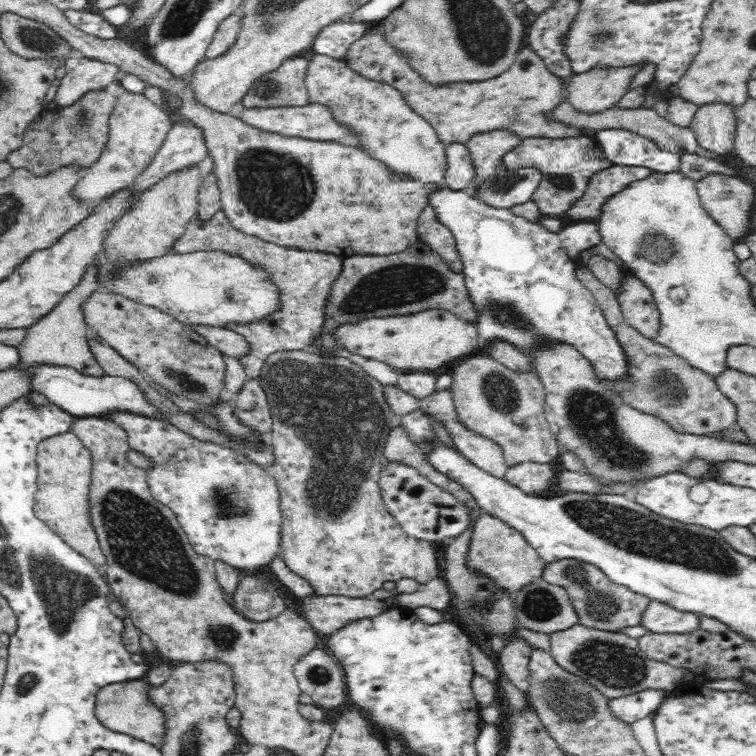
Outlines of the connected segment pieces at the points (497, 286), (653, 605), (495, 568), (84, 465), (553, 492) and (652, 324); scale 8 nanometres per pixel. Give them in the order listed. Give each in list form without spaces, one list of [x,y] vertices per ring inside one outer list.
[[[452,188],[432,194],[430,205],[436,207],[440,221],[452,230],[456,238],[465,265],[463,273],[466,275],[466,284],[482,313],[482,318],[477,324],[479,352],[483,352],[485,344],[490,339],[508,341],[523,352],[536,337],[568,341],[595,364],[600,377],[610,382],[632,384],[635,370],[628,351],[622,347],[615,329],[608,324],[594,297],[586,289],[582,289],[573,275],[579,265],[579,255],[584,249],[605,244],[603,233],[596,221],[580,220],[578,224],[565,228],[559,236],[556,236],[548,234],[538,224],[514,216],[509,209],[487,205],[467,190]]]
[[[658,601],[650,602],[644,614],[644,626],[654,633],[690,634],[700,629],[704,615],[676,610]]]
[[[486,512],[476,522],[476,530],[472,534],[470,564],[496,579],[500,585],[512,589],[512,592],[516,592],[525,584],[538,581],[544,570],[536,550],[526,540],[524,533],[502,517]]]
[[[70,430],[41,440],[37,444],[34,458],[37,479],[33,494],[33,515],[76,552],[85,556],[94,568],[104,571],[107,564],[106,555],[100,550],[98,535],[92,523],[90,488],[94,459],[90,449]]]
[[[528,462],[508,468],[506,481],[528,496],[552,498],[560,493],[558,475],[550,464]]]
[[[626,270],[617,283],[613,292],[625,322],[642,336],[653,339],[660,330],[660,311],[651,286]]]

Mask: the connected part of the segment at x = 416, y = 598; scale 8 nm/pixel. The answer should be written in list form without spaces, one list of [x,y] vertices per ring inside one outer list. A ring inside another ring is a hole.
[[[440,577],[420,584],[418,592],[401,594],[395,599],[396,604],[400,604],[401,607],[411,611],[416,610],[416,608],[429,608],[430,610],[441,611],[444,608],[448,608],[448,602],[450,602],[448,587],[445,586],[444,580],[440,580]]]

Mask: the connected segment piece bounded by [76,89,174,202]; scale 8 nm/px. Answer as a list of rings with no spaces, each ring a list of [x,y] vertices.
[[[125,89],[116,96],[114,110],[110,120],[108,142],[96,162],[88,166],[84,178],[76,186],[76,193],[84,199],[96,202],[100,197],[113,193],[116,189],[128,186],[136,176],[150,164],[163,143],[168,130],[174,122],[142,91]]]

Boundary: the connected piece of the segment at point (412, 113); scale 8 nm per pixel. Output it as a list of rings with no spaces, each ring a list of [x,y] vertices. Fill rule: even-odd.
[[[315,53],[308,58],[304,86],[309,102],[330,112],[333,122],[349,132],[351,145],[377,160],[393,178],[433,184],[445,181],[448,170],[446,143],[392,83],[359,73],[346,58]]]

